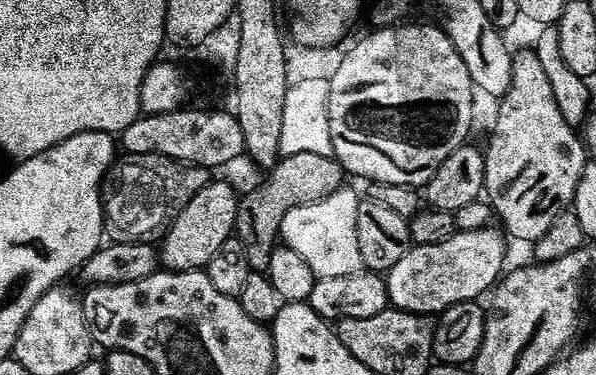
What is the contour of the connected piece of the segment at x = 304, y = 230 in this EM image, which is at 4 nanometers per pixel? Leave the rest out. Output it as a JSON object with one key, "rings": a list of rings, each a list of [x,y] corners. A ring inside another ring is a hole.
{"rings":[[[348,186],[337,188],[327,198],[325,204],[318,200],[310,204],[300,204],[287,210],[281,223],[285,230],[279,234],[284,247],[295,250],[307,266],[313,268],[314,277],[339,278],[343,274],[362,271],[363,265],[359,254],[359,244],[355,242],[355,214],[359,203],[359,192]]]}

